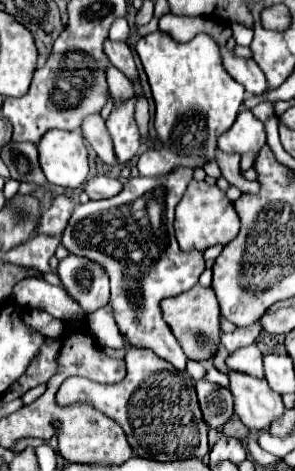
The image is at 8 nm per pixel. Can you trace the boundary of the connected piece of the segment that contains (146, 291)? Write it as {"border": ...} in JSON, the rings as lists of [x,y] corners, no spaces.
{"border":[[[179,167],[165,177],[133,177],[123,185],[123,189],[115,197],[101,199],[101,201],[87,201],[85,205],[77,205],[63,233],[63,245],[67,247],[69,253],[91,259],[107,271],[111,279],[109,307],[113,311],[119,331],[127,337],[127,341],[133,347],[151,349],[155,355],[163,357],[179,371],[185,371],[187,357],[181,351],[177,339],[173,337],[169,325],[163,321],[159,303],[165,297],[175,297],[187,291],[187,285],[195,285],[193,281],[197,281],[205,269],[205,259],[201,251],[179,251],[177,253],[177,239],[173,231],[173,213],[175,213],[177,201],[181,201],[189,181],[193,179],[191,175],[193,175],[193,169]]]}

